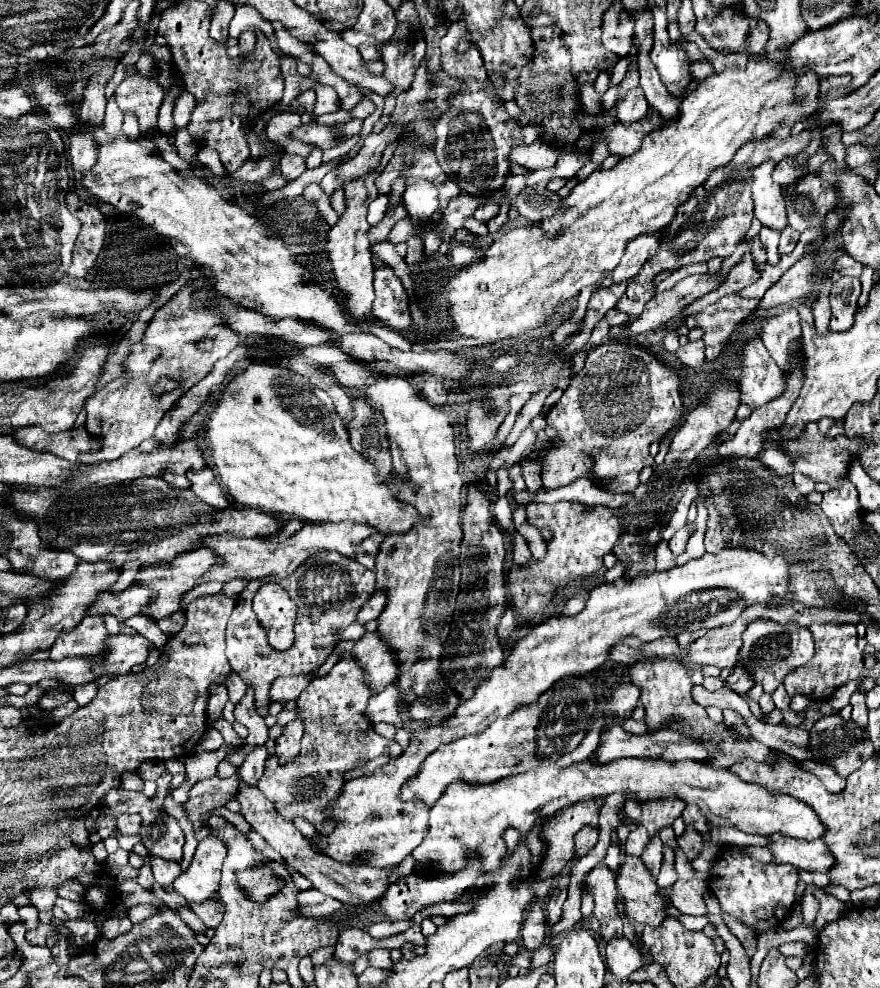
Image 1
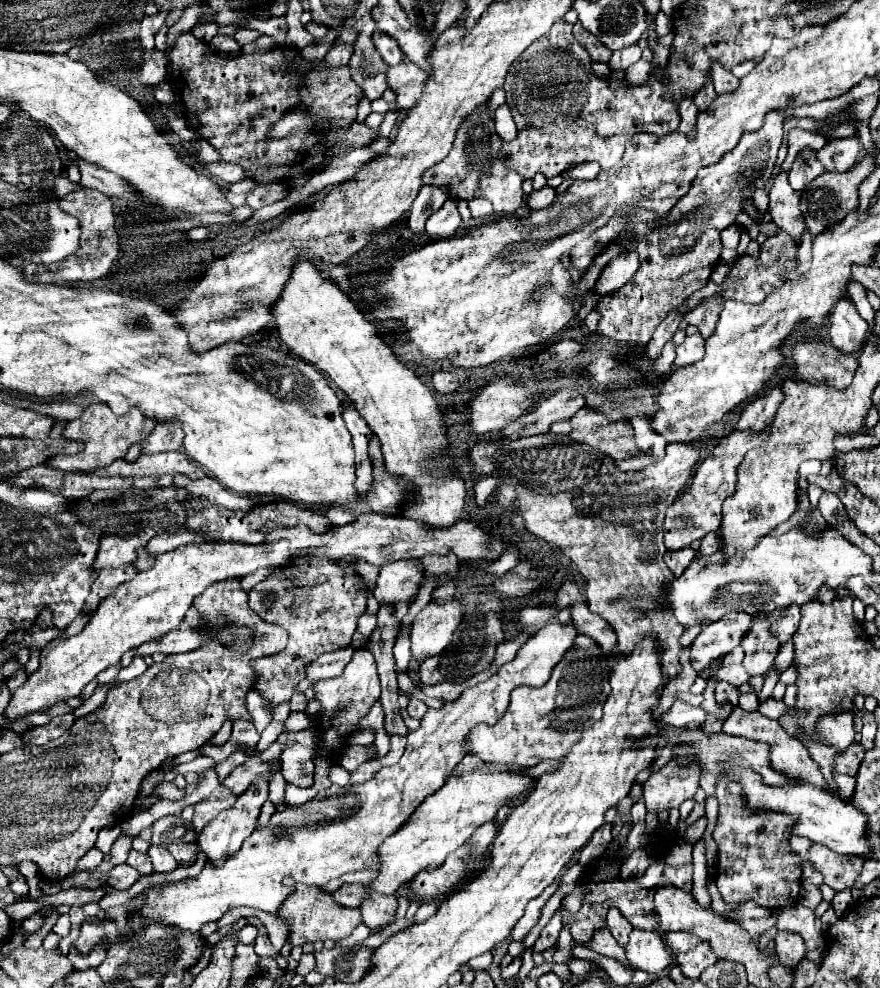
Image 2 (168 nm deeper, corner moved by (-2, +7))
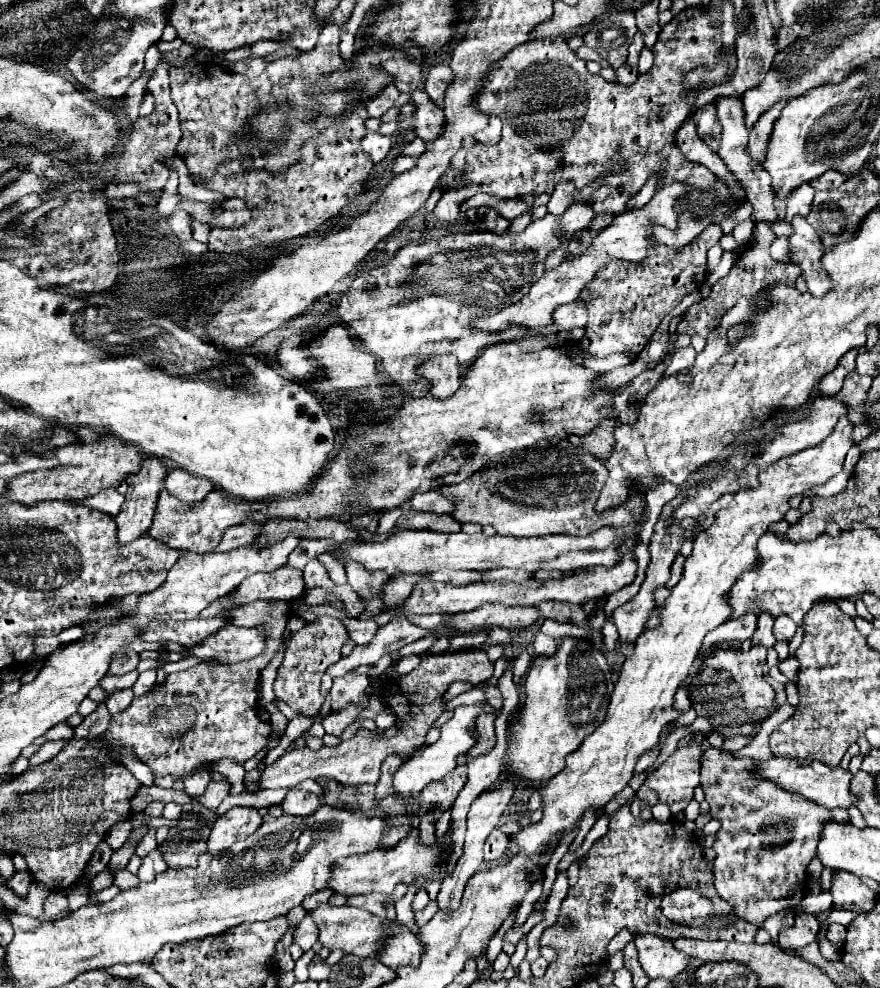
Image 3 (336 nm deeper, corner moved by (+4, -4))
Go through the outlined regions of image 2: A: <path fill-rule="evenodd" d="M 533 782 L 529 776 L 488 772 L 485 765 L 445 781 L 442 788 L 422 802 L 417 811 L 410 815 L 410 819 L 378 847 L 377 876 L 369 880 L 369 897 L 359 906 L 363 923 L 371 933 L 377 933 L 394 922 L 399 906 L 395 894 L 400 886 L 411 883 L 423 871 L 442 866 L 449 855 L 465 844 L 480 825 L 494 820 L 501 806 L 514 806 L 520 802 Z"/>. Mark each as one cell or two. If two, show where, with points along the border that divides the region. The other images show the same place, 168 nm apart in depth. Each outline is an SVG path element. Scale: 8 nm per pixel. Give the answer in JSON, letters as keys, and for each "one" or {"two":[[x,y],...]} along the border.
{"A":{"two":[[368,887],[380,893],[394,895]]}}

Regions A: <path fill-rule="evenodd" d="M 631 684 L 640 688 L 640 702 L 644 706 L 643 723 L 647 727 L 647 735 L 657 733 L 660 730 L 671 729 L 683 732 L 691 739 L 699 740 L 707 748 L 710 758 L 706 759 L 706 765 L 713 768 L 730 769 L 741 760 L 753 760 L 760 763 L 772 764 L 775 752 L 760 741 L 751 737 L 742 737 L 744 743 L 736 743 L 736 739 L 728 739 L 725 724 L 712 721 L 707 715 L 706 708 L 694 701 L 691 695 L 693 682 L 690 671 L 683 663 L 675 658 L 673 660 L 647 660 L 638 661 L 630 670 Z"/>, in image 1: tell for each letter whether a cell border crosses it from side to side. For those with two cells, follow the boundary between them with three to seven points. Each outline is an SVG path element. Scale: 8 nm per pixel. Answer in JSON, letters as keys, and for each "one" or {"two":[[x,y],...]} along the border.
{"A":"one"}

